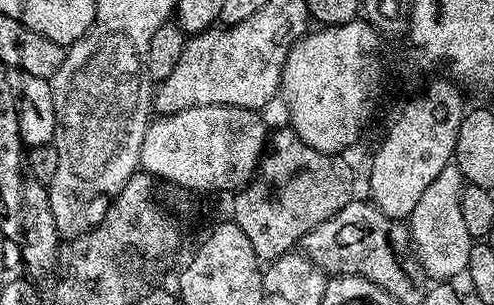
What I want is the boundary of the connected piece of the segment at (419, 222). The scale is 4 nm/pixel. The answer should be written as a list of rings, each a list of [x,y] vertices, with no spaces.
[[[451,163],[444,167],[444,171],[440,171],[440,175],[436,175],[435,181],[424,190],[424,195],[420,199],[420,203],[416,203],[416,211],[412,211],[412,215],[408,218],[408,228],[410,231],[410,241],[412,242],[412,253],[418,256],[418,261],[422,264],[422,269],[430,277],[435,277],[433,280],[438,283],[445,282],[447,279],[454,279],[450,277],[462,277],[465,274],[468,267],[468,255],[470,254],[470,247],[472,244],[472,238],[468,227],[464,227],[464,215],[460,215],[460,195],[462,194],[462,187],[464,184],[464,178],[459,171],[458,166]]]

